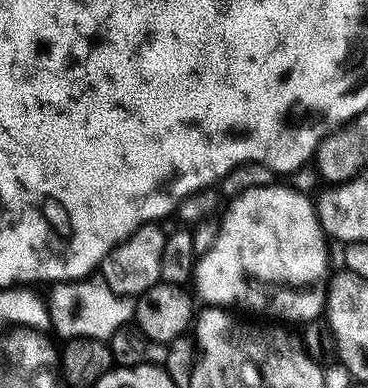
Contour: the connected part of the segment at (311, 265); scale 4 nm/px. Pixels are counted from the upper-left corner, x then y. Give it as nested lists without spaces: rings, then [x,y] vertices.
[[[275,181],[256,189],[244,189],[244,193],[233,196],[225,204],[212,249],[197,256],[192,291],[199,300],[203,299],[203,304],[211,307],[243,307],[246,311],[259,311],[262,314],[259,316],[274,321],[305,325],[315,322],[326,309],[326,287],[332,274],[330,251],[326,248],[328,237],[318,220],[315,200],[307,192],[297,191],[293,185],[281,187],[280,183]]]

